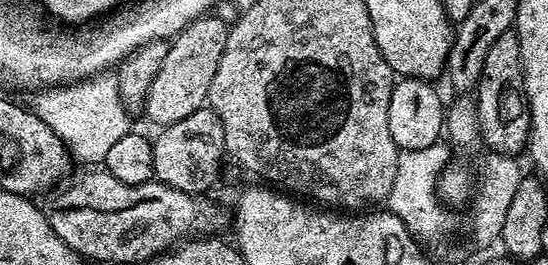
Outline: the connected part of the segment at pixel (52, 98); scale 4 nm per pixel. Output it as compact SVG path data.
M116 74L94 75L76 85L53 85L41 93L35 104L37 116L56 134L61 131L58 137L62 143L85 159L104 160L107 149L130 130L131 119L125 114L119 97Z

